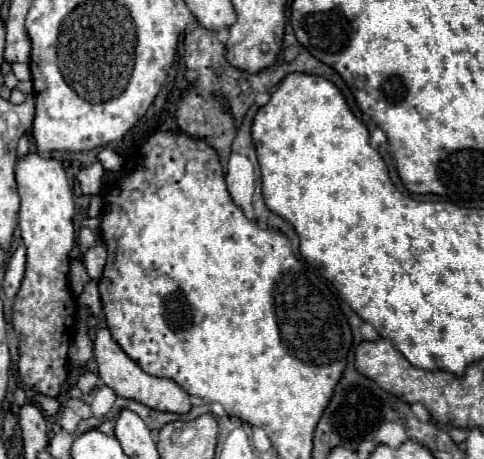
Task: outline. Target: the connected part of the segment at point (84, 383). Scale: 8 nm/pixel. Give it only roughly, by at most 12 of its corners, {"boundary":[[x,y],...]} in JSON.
{"boundary":[[83,373],[77,381],[81,393],[97,387],[95,373]]}

